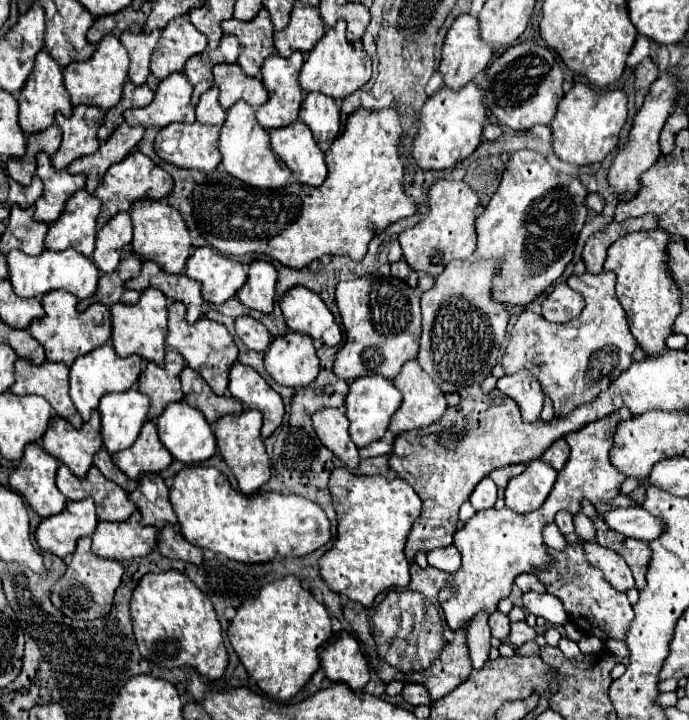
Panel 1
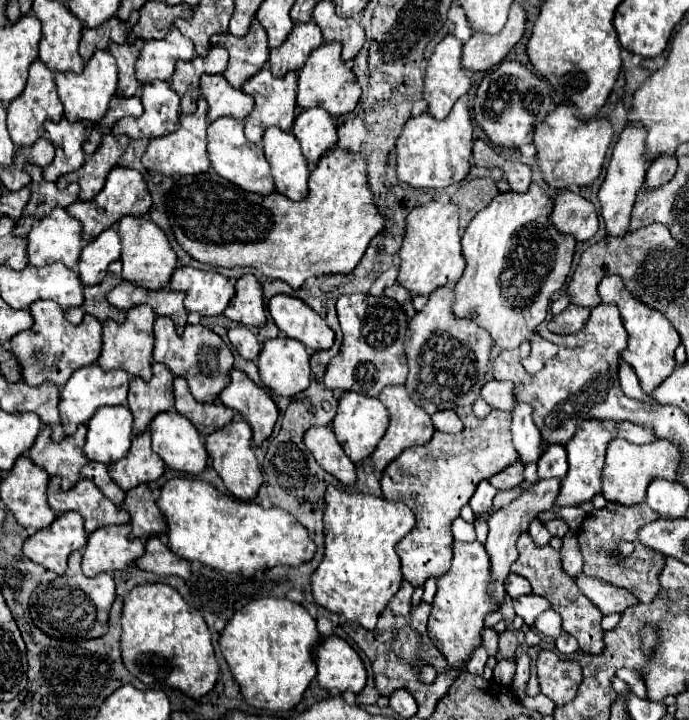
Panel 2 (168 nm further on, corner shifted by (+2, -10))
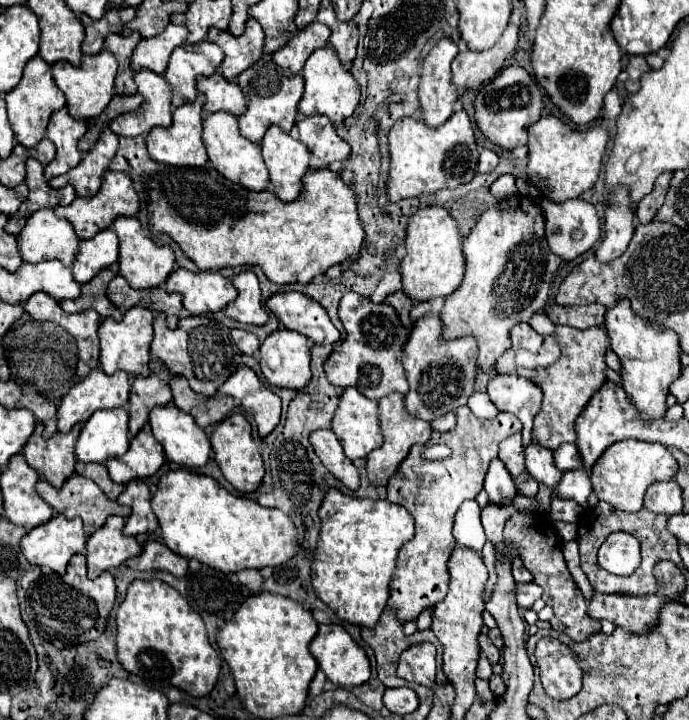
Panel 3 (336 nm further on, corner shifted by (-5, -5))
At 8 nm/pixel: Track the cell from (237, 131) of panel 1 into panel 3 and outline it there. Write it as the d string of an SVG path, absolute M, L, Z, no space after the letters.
M216 112L204 118L202 122L202 142L206 146L210 164L222 172L224 178L230 178L234 184L242 184L248 190L266 190L268 188L268 170L264 166L260 146L246 140L238 132L238 118L228 112Z

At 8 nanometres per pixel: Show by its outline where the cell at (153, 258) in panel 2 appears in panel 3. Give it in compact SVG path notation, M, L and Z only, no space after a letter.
M118 216L112 224L112 230L118 232L120 238L120 276L124 276L128 280L130 286L134 288L156 288L162 282L166 282L166 278L170 276L170 272L174 270L174 252L170 246L158 246L156 242L152 242L152 238L146 234L146 230L140 228L140 222L132 216Z

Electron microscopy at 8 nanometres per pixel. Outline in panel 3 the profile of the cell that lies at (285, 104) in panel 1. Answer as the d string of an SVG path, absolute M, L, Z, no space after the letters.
M266 54L238 76L238 86L248 102L246 112L242 116L238 116L242 136L246 136L250 142L258 144L262 140L264 132L268 130L268 126L272 126L272 124L280 126L284 132L290 132L290 128L294 126L296 116L298 116L296 106L304 92L304 78L300 74L284 76L282 70L278 70L278 66L274 64L272 56Z

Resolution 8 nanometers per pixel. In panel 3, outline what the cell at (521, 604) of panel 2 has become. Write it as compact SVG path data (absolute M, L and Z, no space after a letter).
M534 582L516 584L514 594L516 594L516 604L520 608L530 608L542 596L542 588L538 584L534 584Z

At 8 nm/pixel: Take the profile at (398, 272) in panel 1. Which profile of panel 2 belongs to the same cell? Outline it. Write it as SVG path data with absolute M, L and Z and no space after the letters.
M395 283L395 285L391 285L391 287L387 287L385 289L385 295L387 297L391 297L391 299L395 299L399 305L403 305L405 307L405 311L409 311L407 315L409 317L413 317L413 305L411 305L411 301L413 301L413 295L403 287L403 285L399 285L399 283Z

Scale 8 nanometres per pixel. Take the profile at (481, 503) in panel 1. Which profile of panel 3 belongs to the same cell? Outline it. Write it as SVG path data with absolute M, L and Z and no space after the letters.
M494 458L490 462L490 470L484 480L484 490L488 492L488 498L494 504L506 504L516 496L510 472L506 472L506 466L502 466L500 458Z

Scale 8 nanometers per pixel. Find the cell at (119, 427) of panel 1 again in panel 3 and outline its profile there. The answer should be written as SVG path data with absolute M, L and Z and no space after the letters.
M124 408L98 410L84 424L74 454L80 462L106 462L112 456L122 456L128 446L128 412Z

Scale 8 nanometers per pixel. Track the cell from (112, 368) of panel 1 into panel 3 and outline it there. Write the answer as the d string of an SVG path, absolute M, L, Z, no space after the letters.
M100 368L92 370L82 382L78 382L60 402L58 406L58 430L68 432L74 424L84 424L96 410L102 408L120 408L128 404L128 394L130 394L130 376L122 370L116 374L108 376Z

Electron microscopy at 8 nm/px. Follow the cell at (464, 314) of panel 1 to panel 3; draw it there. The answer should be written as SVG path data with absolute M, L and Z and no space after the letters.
M428 314L420 318L402 350L402 364L410 384L404 396L404 408L410 416L432 422L446 412L464 406L474 392L476 378L476 356L478 344L472 336L458 340L442 340L442 322L438 314Z

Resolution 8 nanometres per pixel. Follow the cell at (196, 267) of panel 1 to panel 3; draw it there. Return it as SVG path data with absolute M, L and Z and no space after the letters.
M178 268L166 280L168 292L182 294L184 308L194 314L224 310L236 296L236 288L220 272L190 272Z

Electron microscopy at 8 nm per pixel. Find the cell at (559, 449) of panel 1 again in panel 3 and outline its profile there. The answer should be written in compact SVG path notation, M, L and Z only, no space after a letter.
M562 444L562 446L554 452L554 462L556 462L556 468L562 470L562 472L582 468L582 458L580 458L580 454L578 454L576 444Z

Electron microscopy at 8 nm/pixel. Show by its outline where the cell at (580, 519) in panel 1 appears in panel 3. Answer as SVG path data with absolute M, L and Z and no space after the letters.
M576 540L566 542L566 544L564 544L564 548L562 548L562 554L564 554L564 560L566 560L566 564L568 564L568 570L570 570L572 578L574 578L574 582L578 584L578 588L580 588L582 596L590 602L590 598L592 598L594 590L592 590L592 586L590 586L590 582L588 582L586 574L584 574L584 572L582 572L582 568L580 568L578 542L576 542Z

